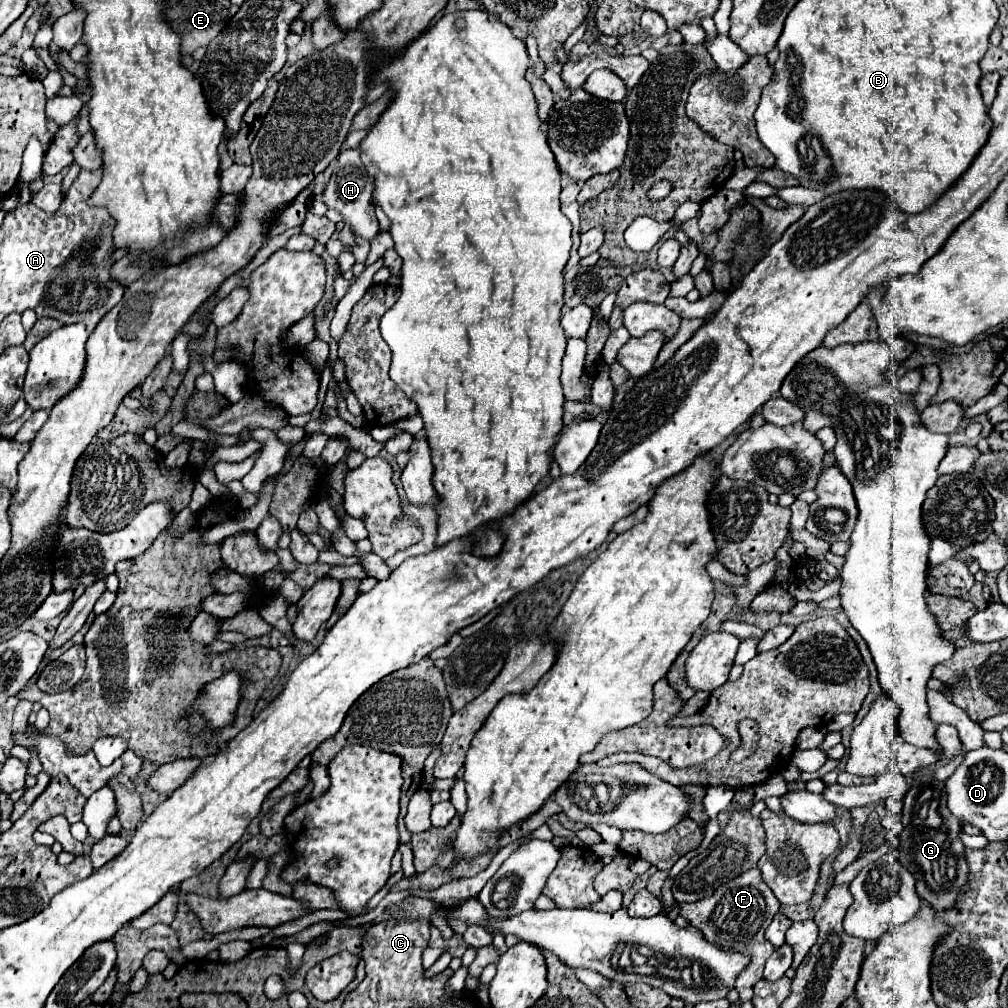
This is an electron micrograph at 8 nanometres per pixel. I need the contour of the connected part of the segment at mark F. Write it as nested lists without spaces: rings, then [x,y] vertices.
[[[752,867],[744,871],[740,877],[720,885],[710,897],[700,899],[696,903],[678,903],[678,907],[680,907],[680,917],[684,917],[690,925],[700,927],[700,931],[704,931],[704,937],[710,943],[724,947],[724,951],[744,951],[746,955],[752,955],[752,963],[736,979],[736,991],[740,995],[740,1001],[750,1001],[752,987],[756,981],[762,979],[764,963],[774,951],[774,947],[766,941],[764,931],[780,909],[778,899],[774,897],[770,887],[764,883],[758,867]]]

